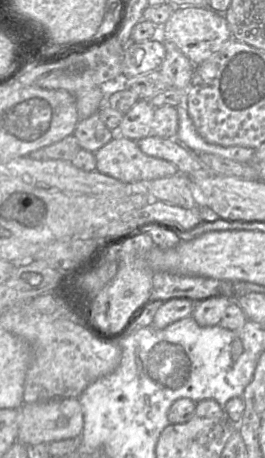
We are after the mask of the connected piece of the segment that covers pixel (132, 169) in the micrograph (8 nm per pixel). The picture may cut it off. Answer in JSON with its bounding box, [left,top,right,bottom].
[94,134,179,184]

